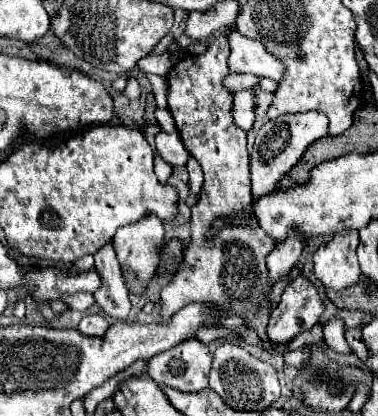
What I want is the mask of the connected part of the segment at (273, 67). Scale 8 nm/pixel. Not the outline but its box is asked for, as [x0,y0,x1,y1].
[230,32,284,80]

